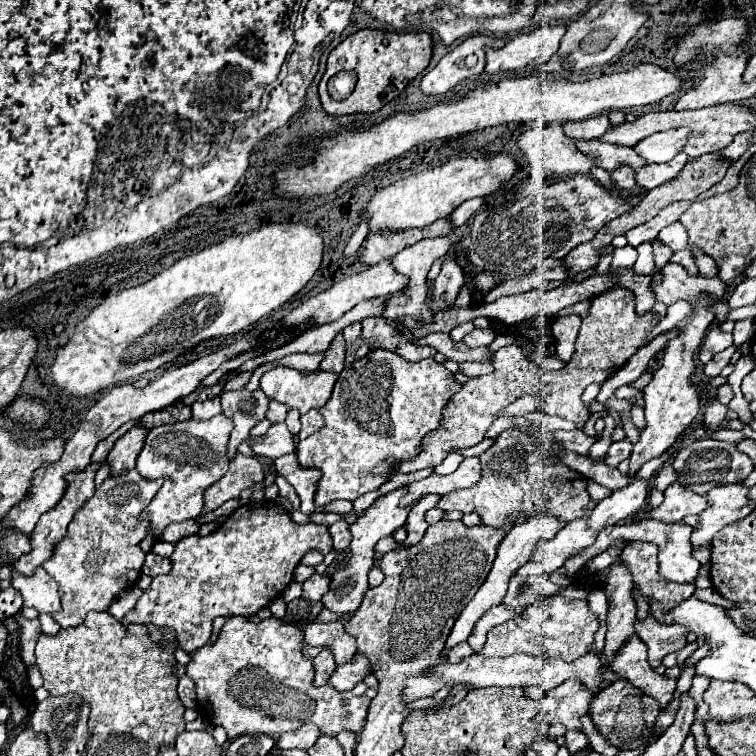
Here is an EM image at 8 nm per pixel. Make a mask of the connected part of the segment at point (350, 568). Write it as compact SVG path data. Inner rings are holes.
M402 486L402 488L396 488L384 496L380 496L370 508L364 510L364 514L348 528L350 534L352 534L352 542L348 546L350 550L350 556L346 556L336 568L334 572L330 574L330 590L322 596L322 604L324 608L332 610L334 614L342 616L342 614L348 614L348 612L356 612L364 600L364 594L368 592L368 572L372 570L374 566L374 558L376 558L376 542L380 538L386 538L386 536L392 536L400 526L406 524L406 518L410 514L410 510L416 506L416 504L410 504L408 508L400 508L400 498L404 498L404 492L408 492L408 486Z

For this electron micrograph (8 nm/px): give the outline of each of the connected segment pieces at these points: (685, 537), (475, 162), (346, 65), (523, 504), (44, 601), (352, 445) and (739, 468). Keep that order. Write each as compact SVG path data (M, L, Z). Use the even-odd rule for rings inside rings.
M644 520L644 522L630 522L630 524L614 524L612 528L604 528L604 532L600 532L600 536L596 538L596 542L586 548L580 556L574 556L570 560L566 560L566 564L562 568L558 568L554 574L550 574L550 580L558 586L568 586L570 578L576 574L576 570L580 570L592 556L604 552L616 538L624 538L624 540L644 540L644 542L652 542L658 546L658 572L662 578L672 580L676 584L688 584L694 582L698 576L698 568L700 562L692 556L692 546L690 546L690 532L692 528L688 524L664 524L658 520Z
M496 154L490 160L458 158L438 168L412 174L378 190L370 198L370 202L366 202L366 210L360 214L360 218L368 222L370 234L424 228L438 218L448 218L452 210L456 210L462 202L476 196L492 194L502 182L510 180L514 172L516 172L516 160L510 154Z
M372 28L358 30L356 34L342 40L328 58L328 68L318 86L322 108L326 114L332 114L332 116L344 116L344 114L356 114L356 112L362 112L362 114L378 112L384 104L388 104L388 100L396 98L416 74L420 74L430 64L430 58L432 58L432 40L430 40L430 34L426 32L412 32L412 34L394 32L390 34L390 40L388 40L388 34L382 30L372 30ZM342 70L356 72L358 82L354 92L346 100L338 102L328 96L326 82L330 80L330 76Z
M544 428L504 430L496 438L496 442L484 454L480 454L482 480L468 490L450 492L442 496L438 506L442 506L444 510L476 512L482 524L492 528L504 528L510 516L516 516L516 520L512 522L512 526L516 526L542 512L552 514L556 518L564 518L566 522L580 516L590 516L594 502L586 492L586 478L576 470L560 464L558 460L554 460L552 464L546 458L546 454L538 450L544 444L544 440L548 440L548 436L552 436L552 432Z
M36 568L34 576L22 576L18 572L12 572L12 586L20 590L24 606L36 608L38 612L46 614L56 614L60 610L58 584L52 576L46 574L44 568Z
M372 350L368 356L354 360L346 366L332 390L330 400L320 408L324 416L324 426L298 442L296 456L302 466L314 466L322 470L322 478L318 482L318 490L314 502L318 506L326 506L332 500L350 500L354 502L358 496L376 490L382 482L386 482L386 474L402 460L410 460L420 452L420 440L426 432L438 428L442 408L450 400L452 394L460 390L460 384L454 380L454 374L448 372L434 358L408 362L396 352L388 350Z
M702 438L694 440L688 446L682 446L672 460L672 468L676 470L678 482L684 484L684 488L690 488L696 494L706 494L714 486L742 482L754 470L754 462L748 458L748 454L738 452L736 446L730 442Z

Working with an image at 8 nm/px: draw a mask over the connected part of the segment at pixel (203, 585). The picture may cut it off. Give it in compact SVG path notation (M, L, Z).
M250 502L246 506L240 506L230 518L212 534L208 536L186 536L176 544L172 560L172 570L166 576L156 576L150 584L150 588L144 590L140 596L136 608L122 618L122 624L154 624L154 626L168 626L176 630L178 642L184 648L184 652L194 652L196 648L204 646L210 640L212 634L212 622L218 616L252 616L260 608L268 606L274 598L280 596L286 588L286 580L292 576L298 562L304 558L306 552L318 550L324 556L332 552L332 536L328 532L328 526L324 524L298 524L292 520L292 516L276 502Z

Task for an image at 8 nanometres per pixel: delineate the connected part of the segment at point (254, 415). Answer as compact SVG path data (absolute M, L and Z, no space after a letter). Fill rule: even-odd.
M240 390L240 392L224 392L222 398L222 414L234 420L234 430L228 442L228 458L234 460L238 454L238 446L250 436L250 430L266 418L268 412L268 396L262 390Z

